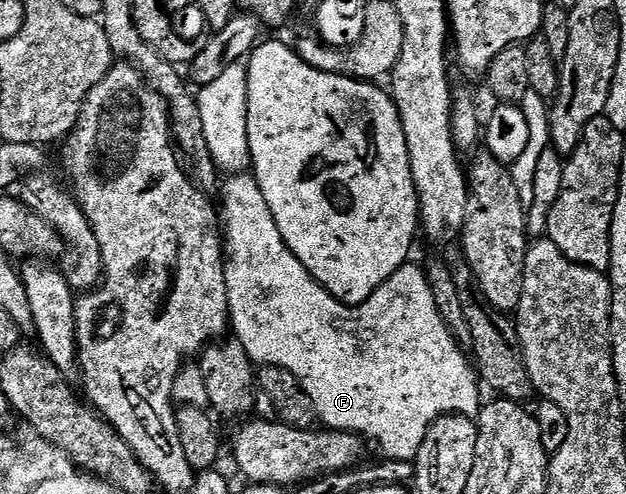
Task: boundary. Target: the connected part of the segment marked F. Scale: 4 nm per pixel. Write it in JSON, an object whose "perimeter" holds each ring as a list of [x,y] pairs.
{"perimeter":[[[246,171],[236,172],[226,177],[228,180],[223,184],[223,204],[221,200],[221,224],[225,229],[225,267],[227,270],[227,311],[229,313],[229,328],[234,339],[245,346],[249,358],[259,366],[272,364],[281,366],[297,378],[297,382],[309,394],[313,402],[313,410],[320,425],[337,432],[350,432],[360,437],[368,436],[371,440],[379,443],[382,455],[389,460],[414,461],[415,455],[419,453],[421,442],[425,442],[425,434],[433,426],[435,420],[443,416],[470,416],[478,417],[481,407],[479,400],[480,381],[477,379],[476,369],[472,361],[461,347],[454,334],[445,326],[441,314],[437,310],[437,302],[433,302],[433,290],[427,281],[427,273],[421,267],[418,268],[414,262],[408,262],[399,268],[380,286],[370,298],[363,304],[343,304],[336,296],[331,296],[322,286],[312,278],[309,270],[301,266],[301,262],[289,250],[285,238],[281,236],[281,230],[277,228],[277,222],[273,218],[273,210],[269,210],[269,202],[265,200],[265,194],[261,192],[261,186],[256,182],[254,175]]]}

